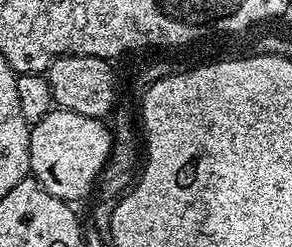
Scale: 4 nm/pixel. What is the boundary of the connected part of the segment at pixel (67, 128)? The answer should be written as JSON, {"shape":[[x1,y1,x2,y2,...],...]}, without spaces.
{"shape":[[55,108,45,118,31,125,29,138,29,162,31,163,31,176,49,194,68,202,76,202,95,184,99,175,104,175,107,162,111,158,111,142,113,132,106,123,97,118,89,118,85,114,73,114,64,108]]}

